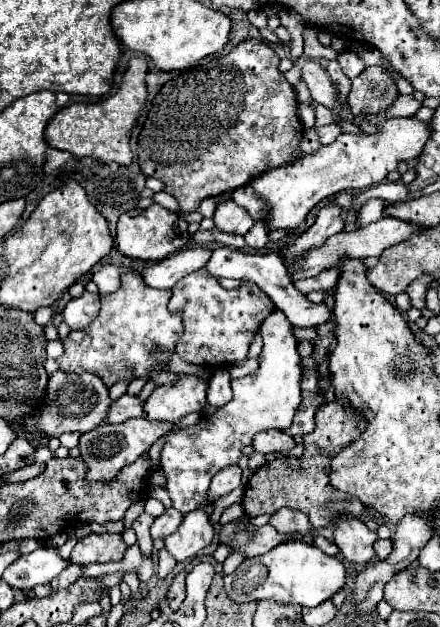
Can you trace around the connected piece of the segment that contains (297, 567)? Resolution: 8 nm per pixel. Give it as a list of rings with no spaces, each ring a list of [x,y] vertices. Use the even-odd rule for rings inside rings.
[[[284,541],[272,551],[244,559],[234,573],[224,575],[224,589],[236,603],[272,599],[284,605],[316,607],[346,585],[346,569],[336,557],[328,557],[306,541]]]

